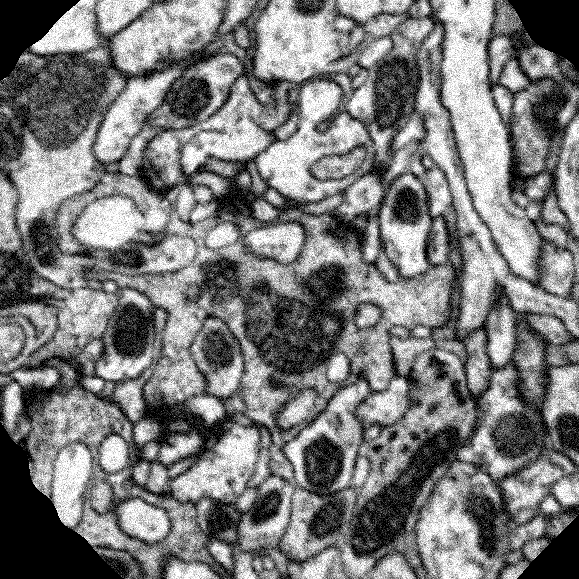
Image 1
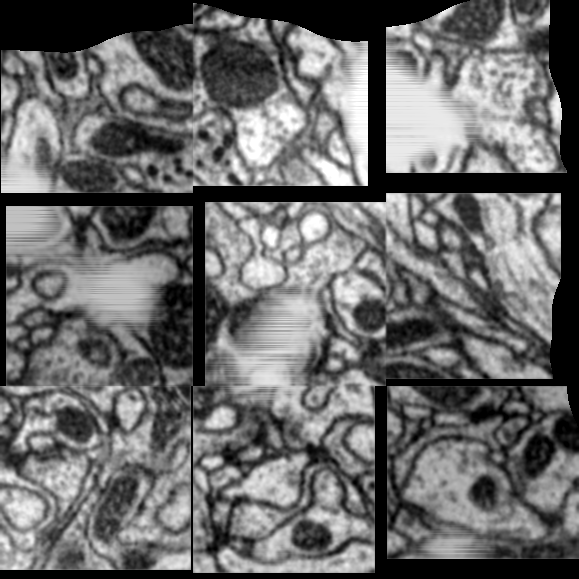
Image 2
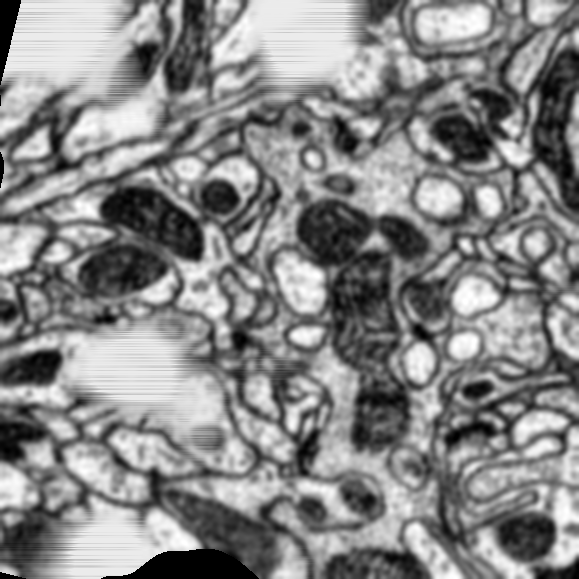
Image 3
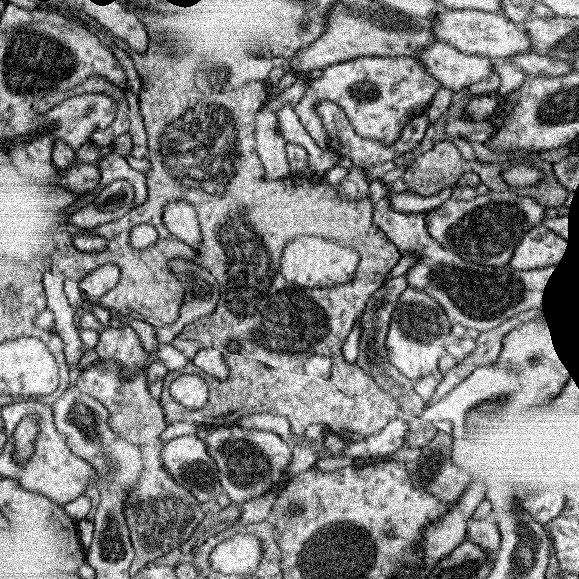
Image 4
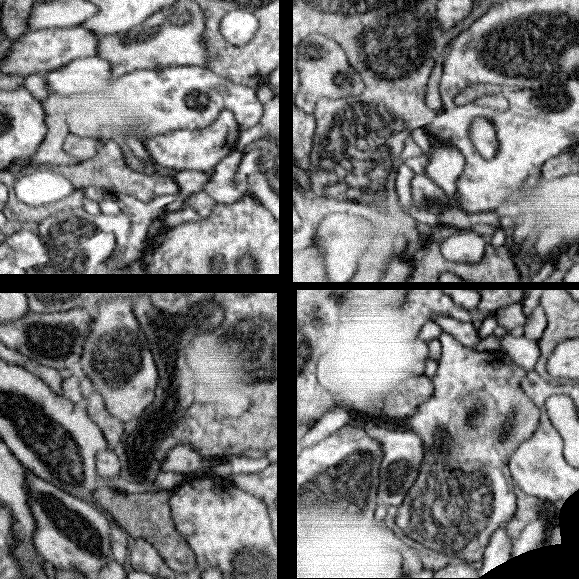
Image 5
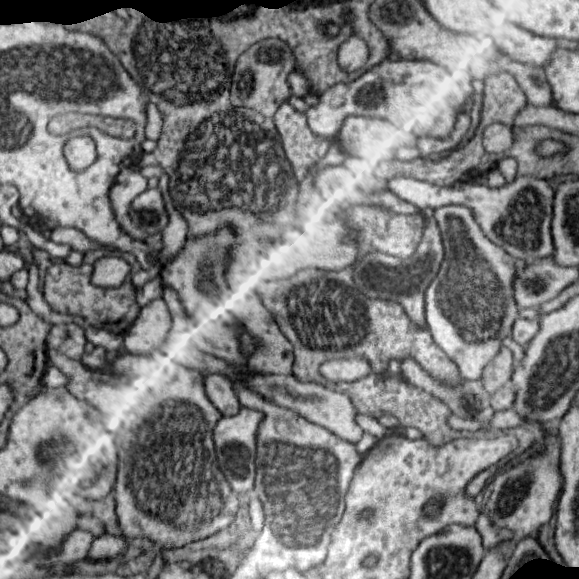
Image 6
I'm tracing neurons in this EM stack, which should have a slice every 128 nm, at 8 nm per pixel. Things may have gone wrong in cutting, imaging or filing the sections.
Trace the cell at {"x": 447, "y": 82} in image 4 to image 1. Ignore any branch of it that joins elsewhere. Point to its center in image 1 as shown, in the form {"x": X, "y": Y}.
{"x": 125, "y": 117}

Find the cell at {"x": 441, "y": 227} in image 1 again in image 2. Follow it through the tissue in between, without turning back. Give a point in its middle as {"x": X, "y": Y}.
{"x": 370, "y": 262}

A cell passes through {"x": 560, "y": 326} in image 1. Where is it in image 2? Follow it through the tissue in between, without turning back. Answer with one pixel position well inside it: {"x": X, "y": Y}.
{"x": 338, "y": 149}

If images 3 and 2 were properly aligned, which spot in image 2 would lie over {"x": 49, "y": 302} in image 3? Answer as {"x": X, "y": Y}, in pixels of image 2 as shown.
{"x": 507, "y": 426}

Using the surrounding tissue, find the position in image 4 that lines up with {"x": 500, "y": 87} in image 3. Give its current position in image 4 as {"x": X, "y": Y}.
{"x": 174, "y": 497}

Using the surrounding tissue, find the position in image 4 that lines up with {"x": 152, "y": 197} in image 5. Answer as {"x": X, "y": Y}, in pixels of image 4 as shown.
{"x": 415, "y": 189}

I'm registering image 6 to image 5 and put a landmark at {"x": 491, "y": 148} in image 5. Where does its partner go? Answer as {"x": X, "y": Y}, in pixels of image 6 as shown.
{"x": 71, "y": 174}

